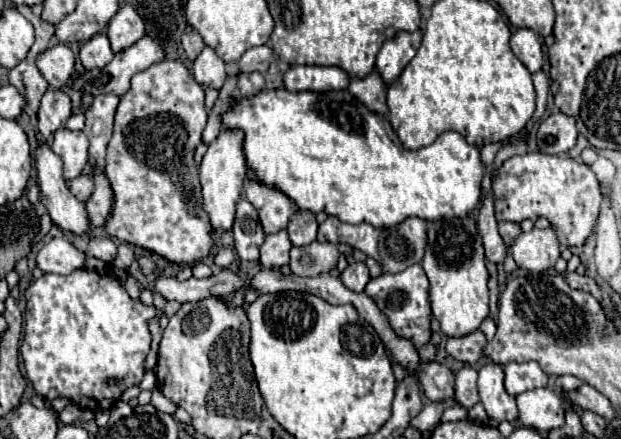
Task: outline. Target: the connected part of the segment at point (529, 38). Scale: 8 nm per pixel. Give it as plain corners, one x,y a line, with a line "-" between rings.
519,28
511,34
511,50
513,54
527,66
529,72
537,72
543,66
543,46
539,36
529,28

